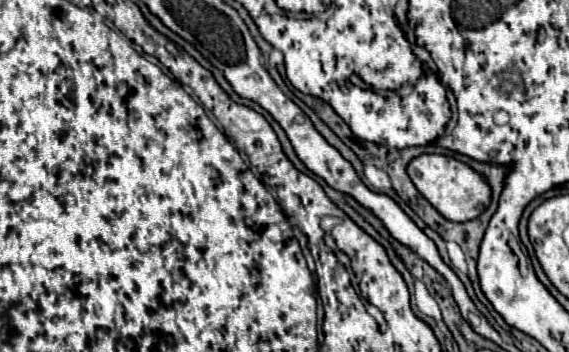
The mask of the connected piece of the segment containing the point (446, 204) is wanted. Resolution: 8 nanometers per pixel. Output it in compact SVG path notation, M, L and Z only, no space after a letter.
M419 155L407 165L407 175L411 177L417 191L449 221L471 221L479 217L491 199L491 189L487 189L487 183L483 177L479 177L473 169L469 169L465 163L445 157L445 155Z

